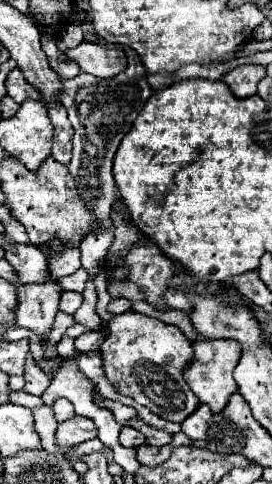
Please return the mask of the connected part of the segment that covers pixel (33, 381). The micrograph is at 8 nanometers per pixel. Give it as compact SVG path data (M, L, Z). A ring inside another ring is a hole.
M28 354L26 366L24 366L24 378L26 378L24 390L28 394L36 394L36 396L40 396L46 390L48 382L50 382L50 378L42 372L42 368L36 364L36 360L34 360L32 354Z

